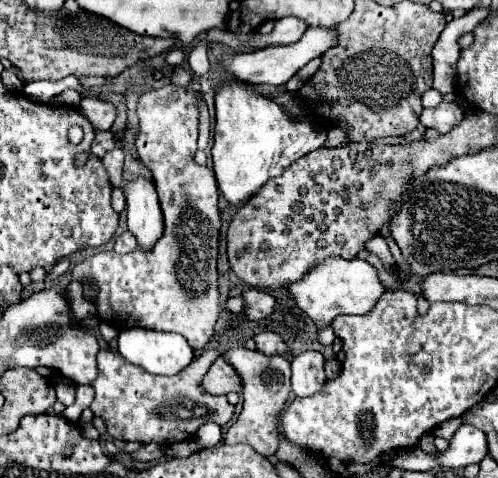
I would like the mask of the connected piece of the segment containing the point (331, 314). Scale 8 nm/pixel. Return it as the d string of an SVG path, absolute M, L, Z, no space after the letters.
M336 256L316 264L316 268L310 268L310 272L296 284L286 284L286 290L292 294L294 302L298 302L298 308L302 308L302 312L308 314L318 328L330 326L338 314L370 312L378 298L384 294L384 286L380 284L374 266L360 258L342 260Z

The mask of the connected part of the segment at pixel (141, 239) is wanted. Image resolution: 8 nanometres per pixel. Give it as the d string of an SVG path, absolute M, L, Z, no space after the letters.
M138 178L128 184L120 182L120 188L126 196L128 230L136 236L138 246L148 252L162 238L162 210L156 186L146 178Z

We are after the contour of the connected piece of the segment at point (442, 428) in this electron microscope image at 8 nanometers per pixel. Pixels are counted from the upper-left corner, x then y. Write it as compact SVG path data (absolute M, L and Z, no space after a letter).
M460 418L446 420L446 422L442 422L440 426L436 426L436 428L432 430L432 434L434 434L434 436L440 436L440 438L446 438L446 440L450 440L450 438L454 436L454 432L460 428L460 424L462 424L462 420L460 420Z

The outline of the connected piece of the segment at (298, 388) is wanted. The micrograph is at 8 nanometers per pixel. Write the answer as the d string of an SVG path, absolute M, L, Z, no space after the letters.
M304 352L292 360L292 390L296 396L318 394L322 384L326 384L326 374L320 352Z

